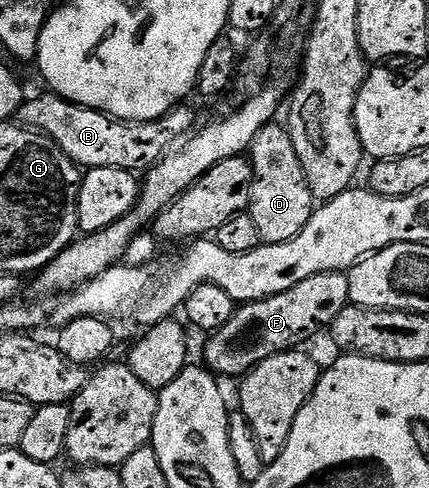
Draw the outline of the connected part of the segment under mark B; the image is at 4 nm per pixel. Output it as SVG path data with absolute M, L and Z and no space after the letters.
M50 91L44 94L44 97L35 97L32 101L31 98L24 100L17 114L18 120L26 128L54 139L68 159L84 170L117 167L146 171L162 161L176 142L186 138L196 128L195 117L187 107L172 109L160 121L117 121L92 106L74 105Z

